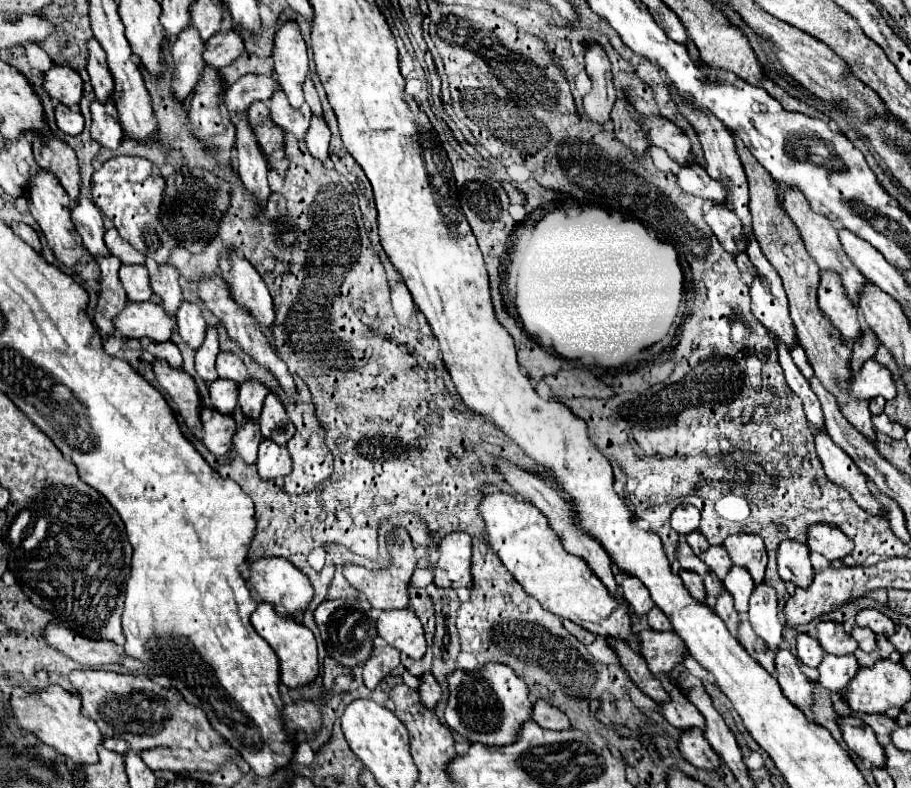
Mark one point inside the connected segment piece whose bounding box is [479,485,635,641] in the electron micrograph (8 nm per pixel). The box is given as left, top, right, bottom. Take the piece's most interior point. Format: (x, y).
(518, 533)

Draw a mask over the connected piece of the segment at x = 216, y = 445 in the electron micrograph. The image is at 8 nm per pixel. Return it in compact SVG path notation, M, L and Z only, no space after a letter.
M203 407L201 409L201 423L203 423L201 443L213 455L225 455L231 449L231 437L235 433L233 417L231 415L221 415L215 409Z

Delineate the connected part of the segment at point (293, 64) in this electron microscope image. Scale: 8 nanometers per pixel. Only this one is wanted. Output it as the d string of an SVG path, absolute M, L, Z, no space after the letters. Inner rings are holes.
M289 21L275 33L273 61L275 61L277 83L281 85L281 91L287 95L289 103L297 109L307 101L311 111L323 117L317 91L311 79L307 79L309 77L309 55L307 55L307 45L299 33L297 23ZM303 91L305 91L305 99L303 99Z

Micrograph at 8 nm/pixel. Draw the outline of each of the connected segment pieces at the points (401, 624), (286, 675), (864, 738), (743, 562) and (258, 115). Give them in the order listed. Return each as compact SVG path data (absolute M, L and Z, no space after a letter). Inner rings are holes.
M409 607L381 611L377 619L377 631L385 643L409 655L411 659L425 655L425 633L421 621L417 621L417 615Z
M259 603L259 607L253 611L251 615L251 623L255 627L255 631L271 645L271 649L277 653L279 657L279 671L281 671L281 683L285 683L287 687L301 687L305 683L311 683L317 673L319 673L319 665L317 665L317 643L313 633L297 623L291 617L281 617L275 607L271 603Z
M845 717L839 719L839 727L847 747L857 753L865 765L885 767L885 749L879 745L873 729L867 723L857 717Z
M731 535L725 539L723 547L727 549L733 565L745 567L755 585L763 583L765 577L765 565L767 565L767 553L765 553L765 545L763 539L759 535Z
M261 101L253 103L247 109L247 121L255 133L255 139L261 147L263 155L267 157L267 163L283 177L287 171L287 157L283 151L283 131L271 121L267 105ZM279 147L281 147L281 155L279 155ZM279 163L281 163L281 167L277 167Z

